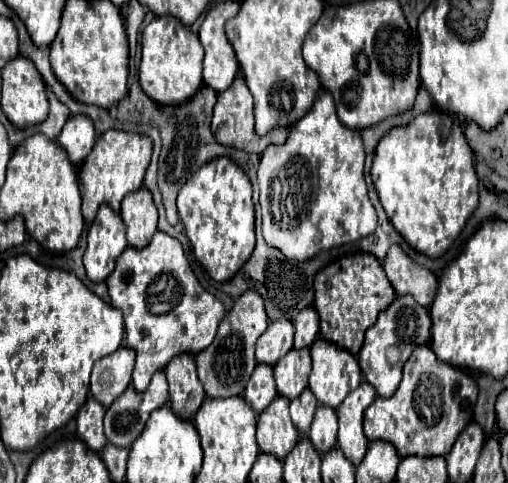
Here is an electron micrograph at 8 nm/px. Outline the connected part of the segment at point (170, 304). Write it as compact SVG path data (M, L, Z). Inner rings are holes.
M157 232L153 236L151 244L143 250L127 246L123 250L123 254L117 258L117 266L115 266L113 274L107 278L107 286L109 286L111 306L115 306L123 312L127 346L137 352L135 370L133 370L133 388L139 392L143 392L147 388L153 372L165 368L173 356L183 354L183 352L195 354L195 352L201 352L203 348L207 348L207 344L211 344L211 340L215 338L219 320L223 320L223 316L225 316L223 304L215 296L211 296L195 278L179 240L165 232Z

